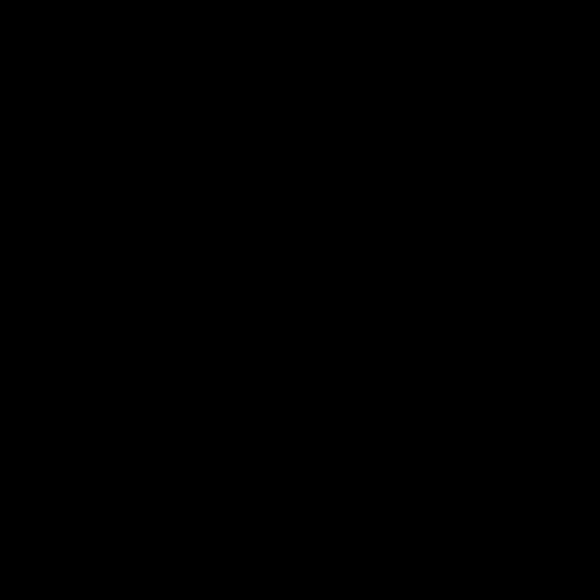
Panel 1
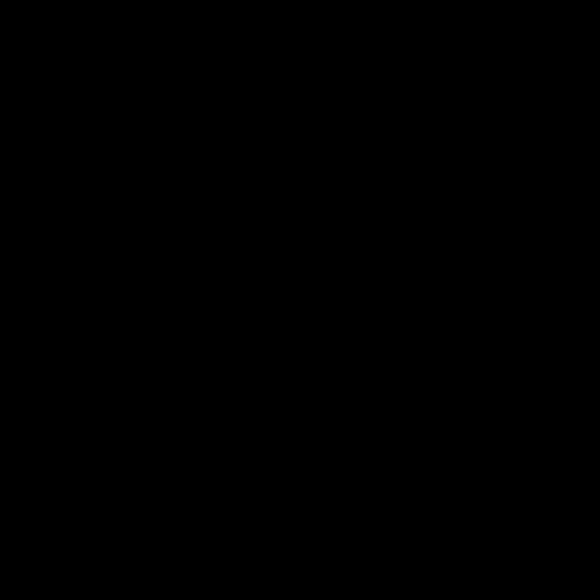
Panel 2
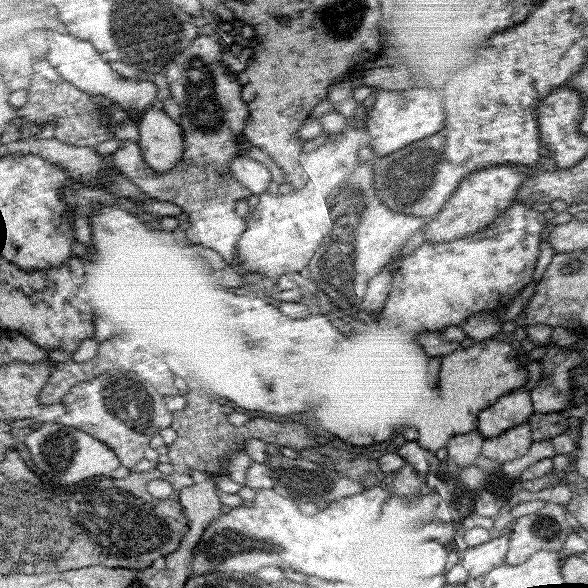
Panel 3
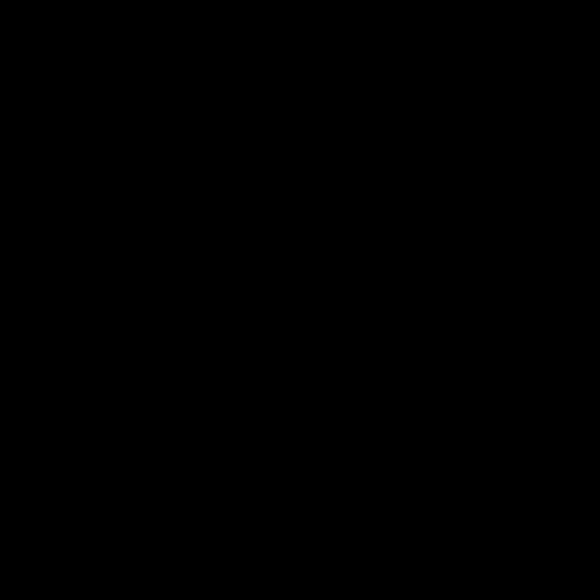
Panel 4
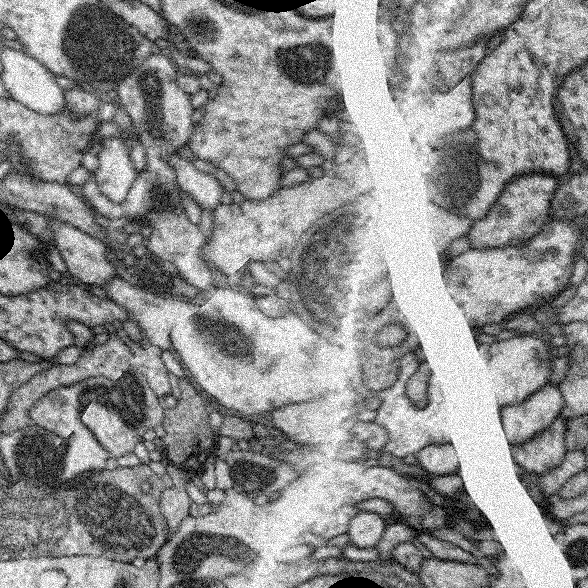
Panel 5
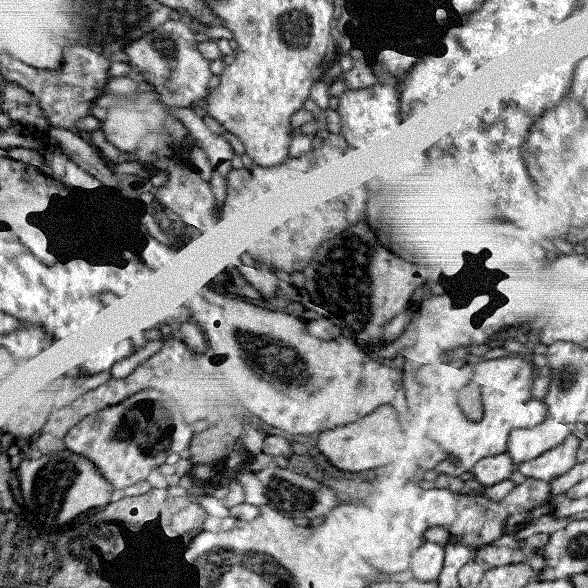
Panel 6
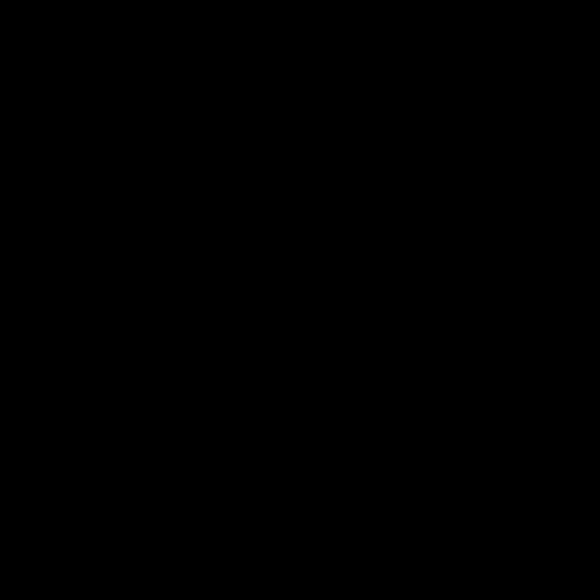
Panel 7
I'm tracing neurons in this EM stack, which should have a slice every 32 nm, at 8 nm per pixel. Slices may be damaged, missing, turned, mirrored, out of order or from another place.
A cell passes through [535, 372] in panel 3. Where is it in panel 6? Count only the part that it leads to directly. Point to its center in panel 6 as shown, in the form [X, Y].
[540, 386]

